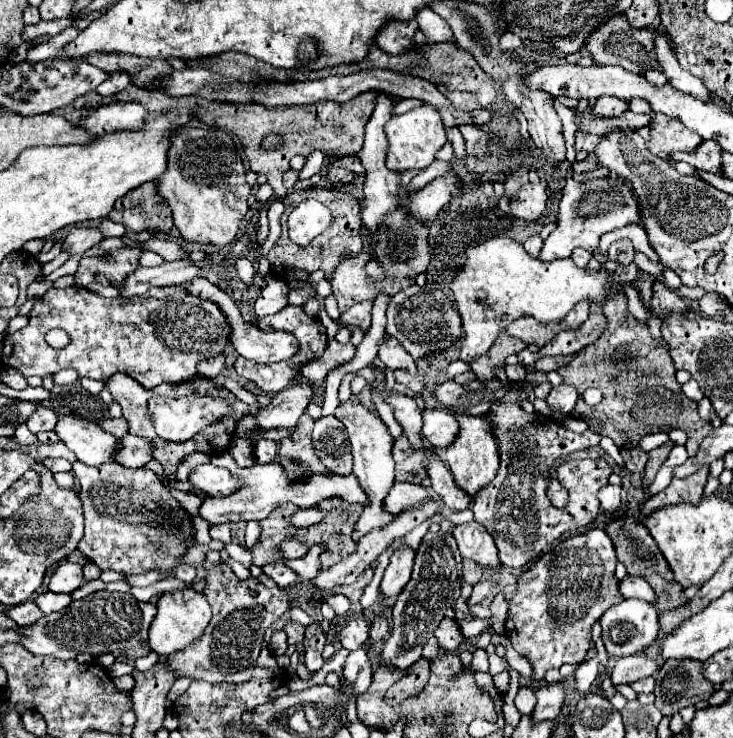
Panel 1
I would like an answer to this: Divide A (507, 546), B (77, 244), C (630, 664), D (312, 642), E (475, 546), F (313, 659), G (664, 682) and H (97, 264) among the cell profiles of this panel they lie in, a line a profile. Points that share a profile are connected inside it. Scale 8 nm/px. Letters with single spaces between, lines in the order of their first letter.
A
B
C
D F
E
G
H

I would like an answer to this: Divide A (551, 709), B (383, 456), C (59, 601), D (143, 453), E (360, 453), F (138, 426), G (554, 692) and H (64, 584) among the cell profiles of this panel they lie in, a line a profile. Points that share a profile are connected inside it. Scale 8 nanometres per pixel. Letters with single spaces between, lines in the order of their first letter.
A G
B E
C
D
F
H

